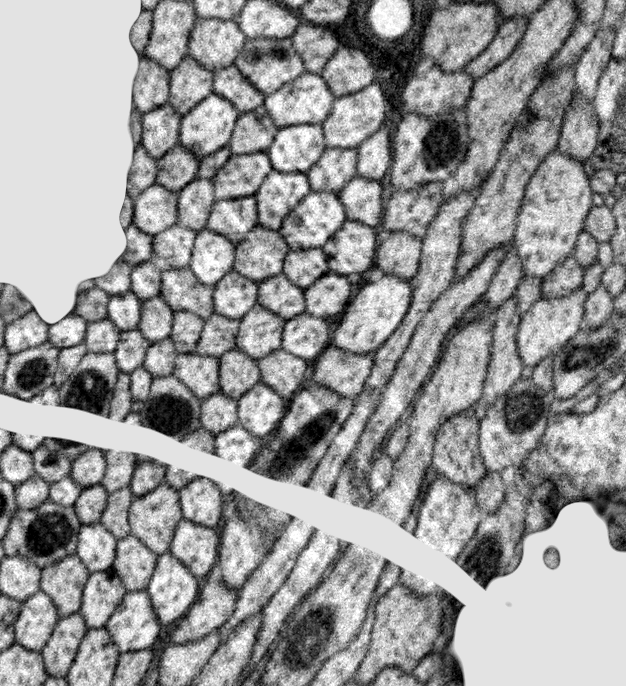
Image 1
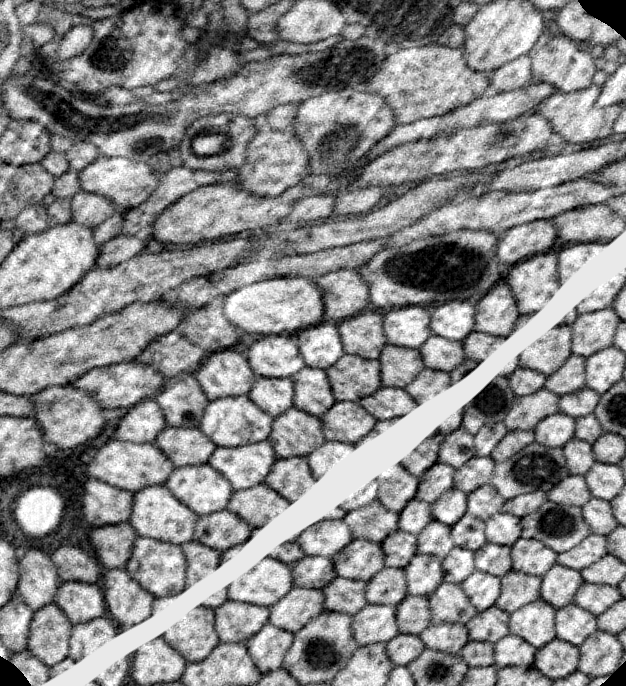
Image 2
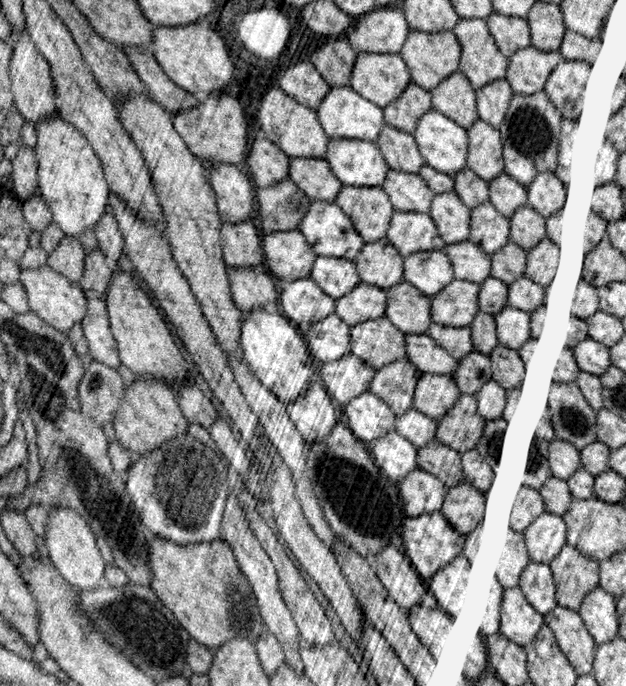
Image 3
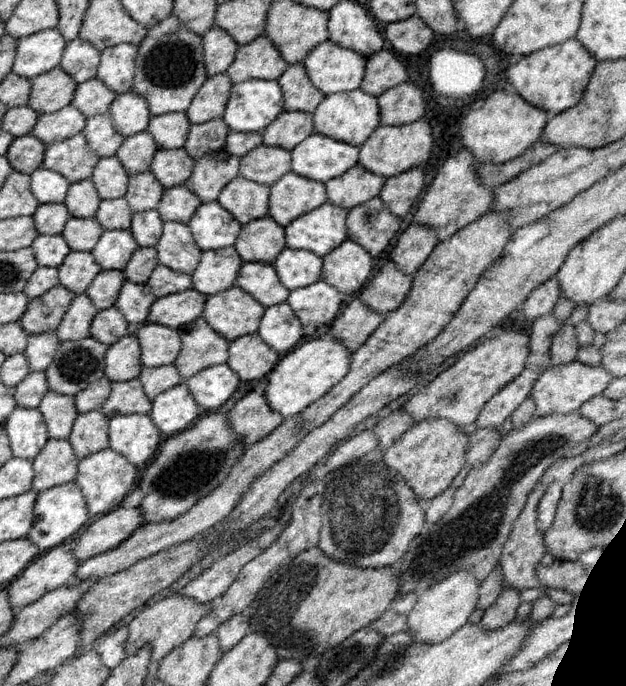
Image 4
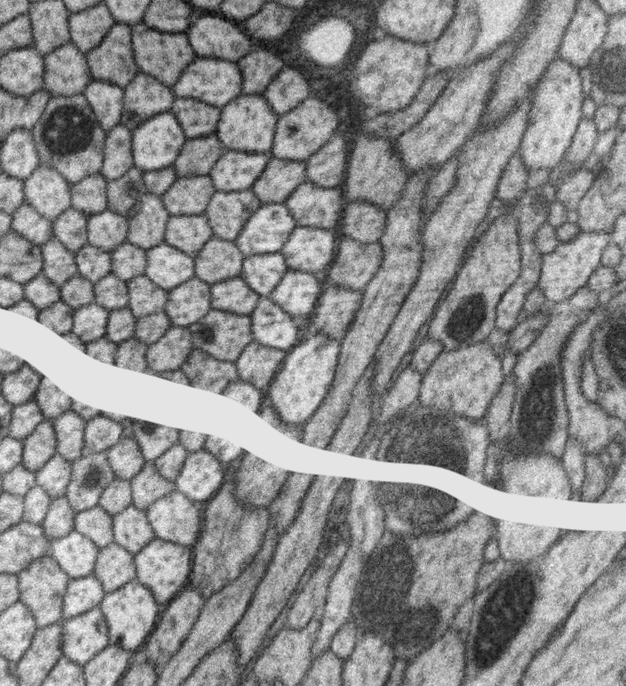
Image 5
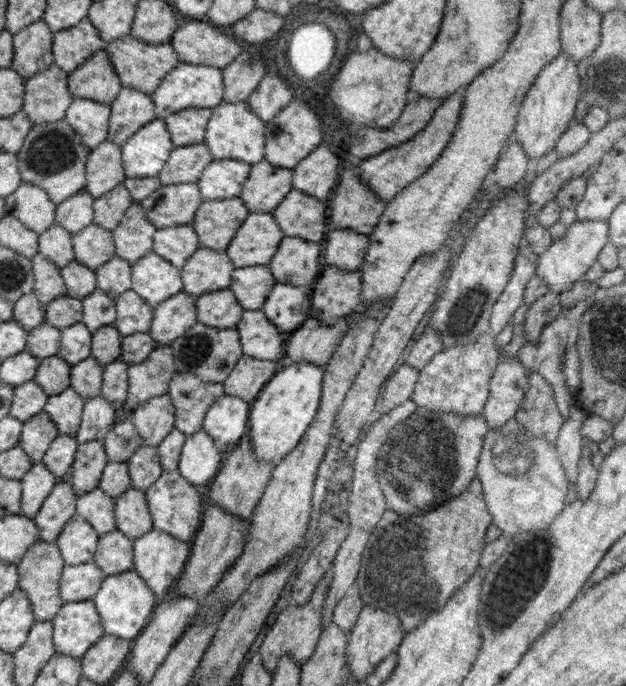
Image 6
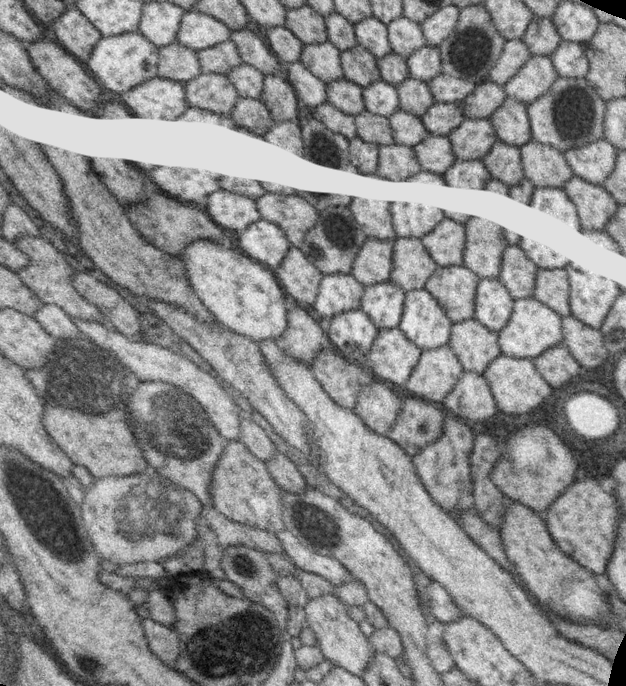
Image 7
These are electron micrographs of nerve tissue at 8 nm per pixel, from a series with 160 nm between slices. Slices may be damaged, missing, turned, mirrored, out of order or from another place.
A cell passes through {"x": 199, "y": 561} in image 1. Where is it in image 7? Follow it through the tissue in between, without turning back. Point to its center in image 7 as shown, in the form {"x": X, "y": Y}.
{"x": 157, "y": 103}

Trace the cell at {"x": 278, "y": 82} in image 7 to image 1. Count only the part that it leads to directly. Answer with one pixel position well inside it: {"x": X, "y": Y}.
{"x": 172, "y": 411}

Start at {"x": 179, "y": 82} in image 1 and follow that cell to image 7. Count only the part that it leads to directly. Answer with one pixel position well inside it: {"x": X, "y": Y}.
{"x": 595, "y": 207}

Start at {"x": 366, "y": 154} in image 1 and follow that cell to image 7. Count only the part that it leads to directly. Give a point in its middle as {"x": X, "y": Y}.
{"x": 469, "y": 398}

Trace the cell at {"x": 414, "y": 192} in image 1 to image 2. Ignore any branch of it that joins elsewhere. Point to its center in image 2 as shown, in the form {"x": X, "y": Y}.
{"x": 172, "y": 353}

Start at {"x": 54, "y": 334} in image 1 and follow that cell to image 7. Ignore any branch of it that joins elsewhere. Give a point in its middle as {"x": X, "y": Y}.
{"x": 371, "y": 34}

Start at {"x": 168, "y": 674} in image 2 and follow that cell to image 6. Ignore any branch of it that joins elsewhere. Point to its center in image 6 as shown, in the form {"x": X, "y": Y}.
{"x": 155, "y": 21}

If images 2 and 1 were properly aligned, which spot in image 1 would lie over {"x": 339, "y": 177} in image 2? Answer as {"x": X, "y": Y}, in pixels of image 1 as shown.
{"x": 412, "y": 462}

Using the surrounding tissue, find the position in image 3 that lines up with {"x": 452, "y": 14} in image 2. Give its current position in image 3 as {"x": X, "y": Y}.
{"x": 178, "y": 669}

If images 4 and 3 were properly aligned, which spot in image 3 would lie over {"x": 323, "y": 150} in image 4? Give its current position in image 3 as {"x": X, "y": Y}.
{"x": 372, "y": 159}

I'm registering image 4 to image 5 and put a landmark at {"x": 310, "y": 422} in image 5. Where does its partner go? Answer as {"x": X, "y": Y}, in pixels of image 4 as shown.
{"x": 271, "y": 424}

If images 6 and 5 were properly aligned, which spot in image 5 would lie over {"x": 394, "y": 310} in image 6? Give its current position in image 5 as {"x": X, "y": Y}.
{"x": 399, "y": 295}

